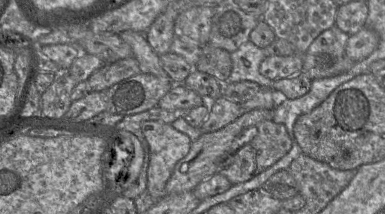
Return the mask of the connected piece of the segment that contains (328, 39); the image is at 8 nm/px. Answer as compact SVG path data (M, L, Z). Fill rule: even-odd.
M336 25L323 31L303 58L303 72L311 79L329 78L349 71L354 65L345 52L349 39Z

